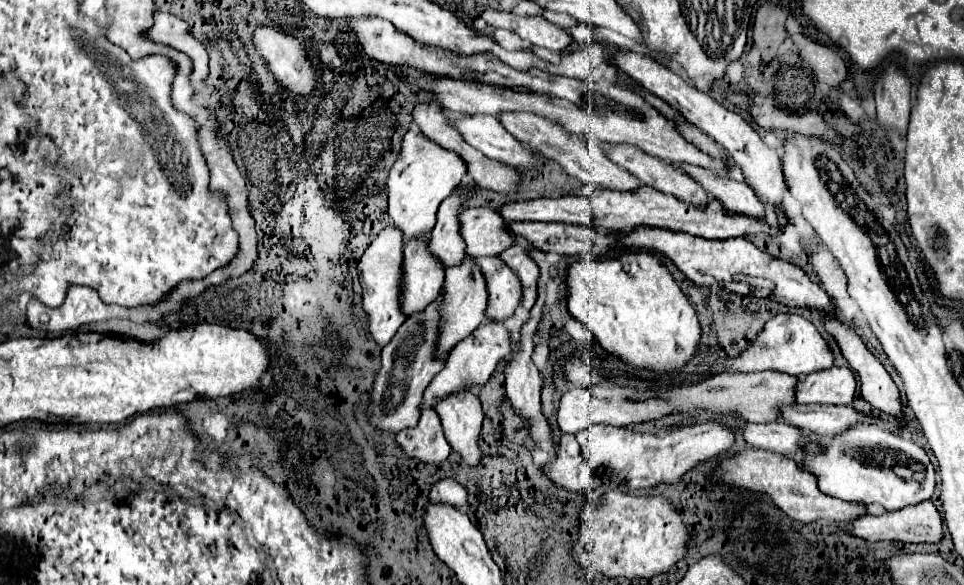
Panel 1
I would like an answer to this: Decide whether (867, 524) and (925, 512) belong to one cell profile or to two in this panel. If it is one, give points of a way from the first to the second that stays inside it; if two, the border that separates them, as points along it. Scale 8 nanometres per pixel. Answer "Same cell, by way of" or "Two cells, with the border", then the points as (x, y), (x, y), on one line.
Same cell, by way of (896, 524)

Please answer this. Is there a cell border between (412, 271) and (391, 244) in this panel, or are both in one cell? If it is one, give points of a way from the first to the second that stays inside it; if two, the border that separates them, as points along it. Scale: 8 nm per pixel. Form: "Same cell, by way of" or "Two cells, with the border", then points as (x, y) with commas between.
Two cells, with the border (405, 244), (403, 250), (403, 275), (401, 278), (400, 285), (399, 304), (401, 304), (401, 310), (403, 311), (403, 314), (405, 315), (406, 319)

